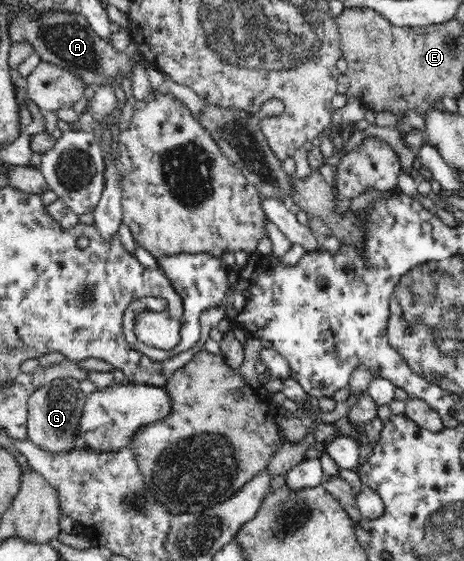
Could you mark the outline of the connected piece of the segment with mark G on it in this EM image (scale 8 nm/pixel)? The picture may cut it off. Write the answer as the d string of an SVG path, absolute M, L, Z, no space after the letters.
M58 378L35 391L27 401L28 431L27 438L41 450L51 454L62 454L75 449L77 431L87 395L80 389L80 381L74 378Z

